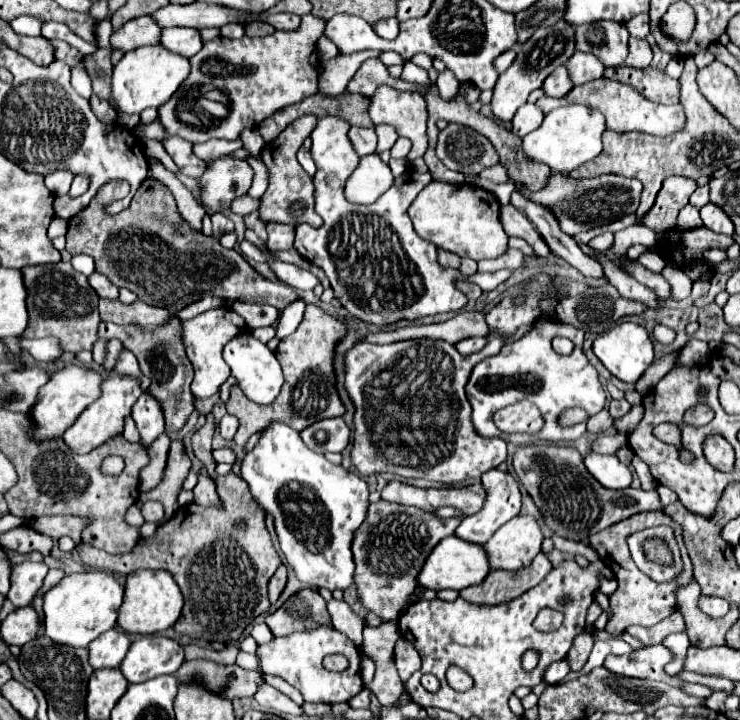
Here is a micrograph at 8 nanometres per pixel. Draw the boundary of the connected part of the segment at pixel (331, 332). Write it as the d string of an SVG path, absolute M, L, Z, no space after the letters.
M309 304L303 316L303 322L299 328L279 342L275 356L283 368L285 384L281 388L281 394L271 406L259 406L251 402L239 386L231 388L231 398L227 400L227 412L239 418L239 430L233 438L233 442L241 448L245 448L247 440L255 432L263 432L273 422L283 422L297 432L305 430L307 426L323 420L323 418L335 418L345 414L345 406L337 394L335 388L335 370L333 370L333 358L335 358L335 346L345 338L347 326L333 318L331 314L323 312L319 306Z

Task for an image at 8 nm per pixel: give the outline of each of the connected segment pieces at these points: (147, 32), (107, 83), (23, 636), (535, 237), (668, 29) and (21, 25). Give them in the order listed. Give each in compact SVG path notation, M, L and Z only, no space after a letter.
M139 16L129 20L121 30L113 32L111 44L113 48L119 48L123 52L147 46L147 44L159 44L161 42L161 26L155 24L151 16Z
M99 48L95 54L83 58L87 72L93 80L93 92L103 100L111 96L111 72L113 72L111 52L113 48Z
M33 606L17 608L1 624L1 636L7 644L23 646L37 636L39 624L41 624L41 618L39 618L39 614L35 612Z
M503 206L501 208L501 224L509 236L519 236L523 238L531 248L535 248L535 256L547 258L549 256L549 246L543 242L539 232L533 228L533 224L513 206Z
M687 2L671 4L661 21L664 33L673 40L689 40L693 34L693 24L697 24L697 18Z
M21 16L11 22L15 32L25 34L25 36L41 36L41 24L43 22L39 22L37 18L31 18L31 16Z

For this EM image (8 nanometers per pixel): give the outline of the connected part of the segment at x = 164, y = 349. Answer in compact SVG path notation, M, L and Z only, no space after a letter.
M173 316L165 326L155 330L135 328L135 326L117 326L109 322L101 322L99 326L99 338L117 338L127 350L131 350L137 360L143 376L149 376L153 380L151 394L161 402L165 412L165 432L177 432L185 426L187 418L193 412L193 394L191 394L191 382L193 382L193 366L185 354L185 346L181 340L181 320Z

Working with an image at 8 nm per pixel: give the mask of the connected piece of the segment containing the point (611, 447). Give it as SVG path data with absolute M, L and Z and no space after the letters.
M601 434L593 442L591 450L597 454L615 454L625 444L627 444L627 436L623 436L623 434Z

